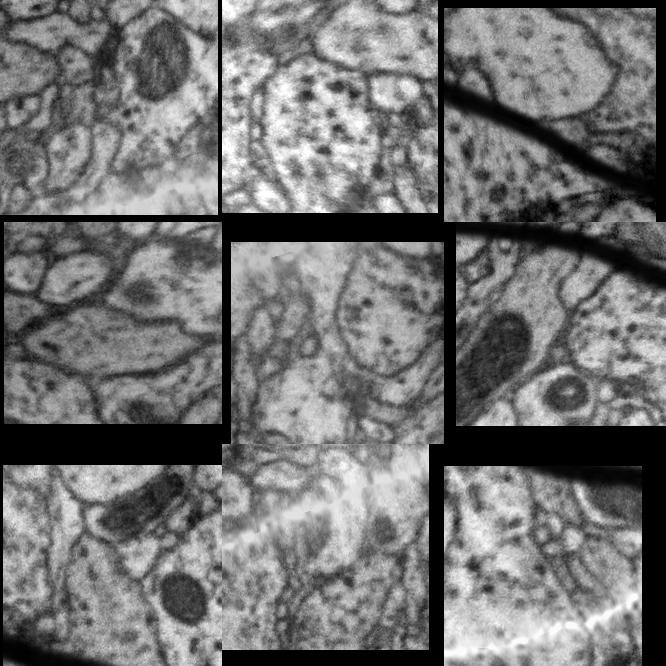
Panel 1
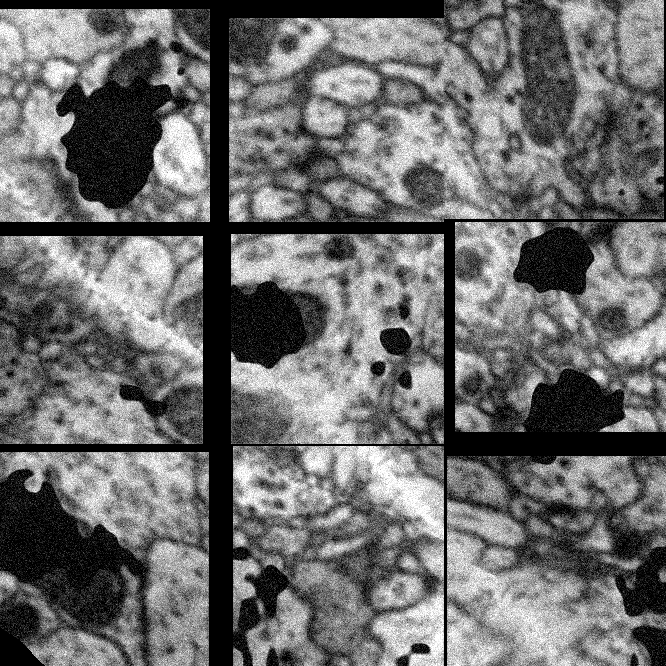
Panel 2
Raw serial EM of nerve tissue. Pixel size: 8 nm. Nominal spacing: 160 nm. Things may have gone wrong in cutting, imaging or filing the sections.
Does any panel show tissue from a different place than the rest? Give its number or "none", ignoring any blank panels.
none

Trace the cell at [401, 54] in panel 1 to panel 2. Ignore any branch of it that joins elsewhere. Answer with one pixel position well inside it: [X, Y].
[469, 480]

